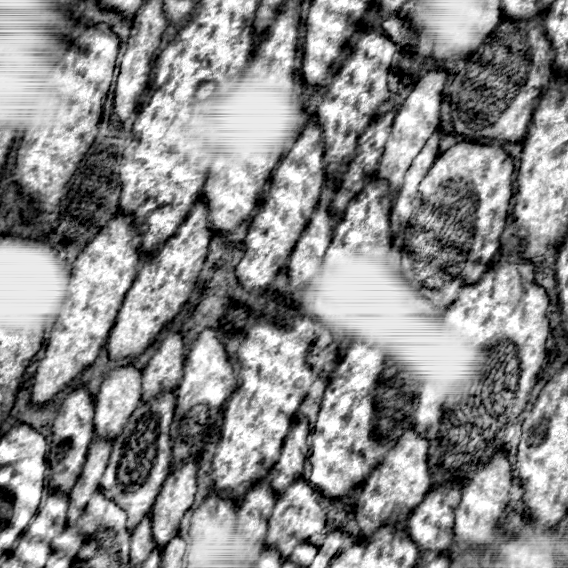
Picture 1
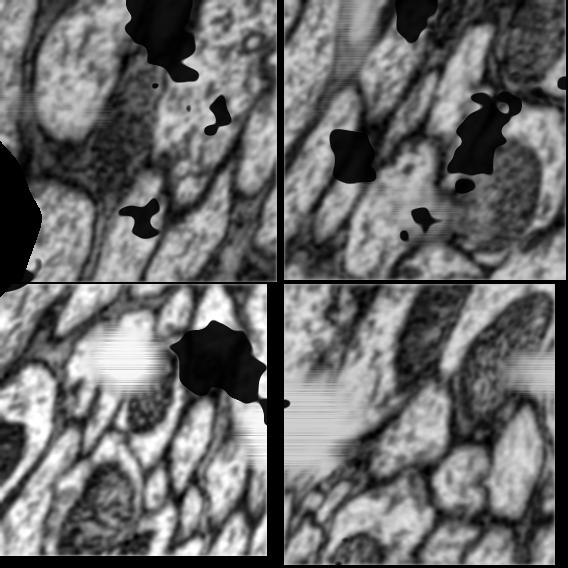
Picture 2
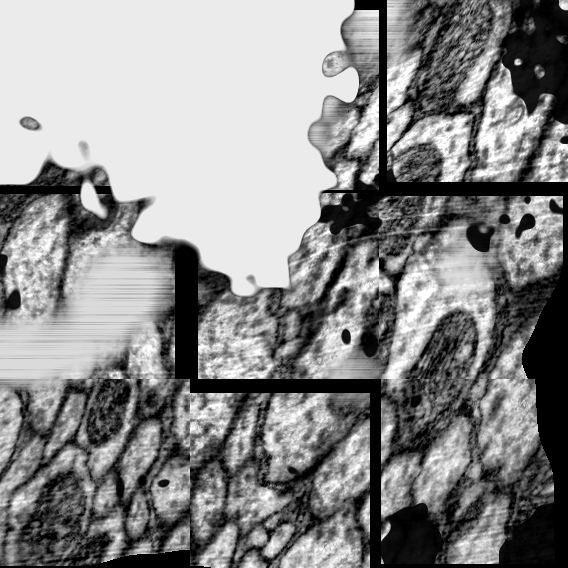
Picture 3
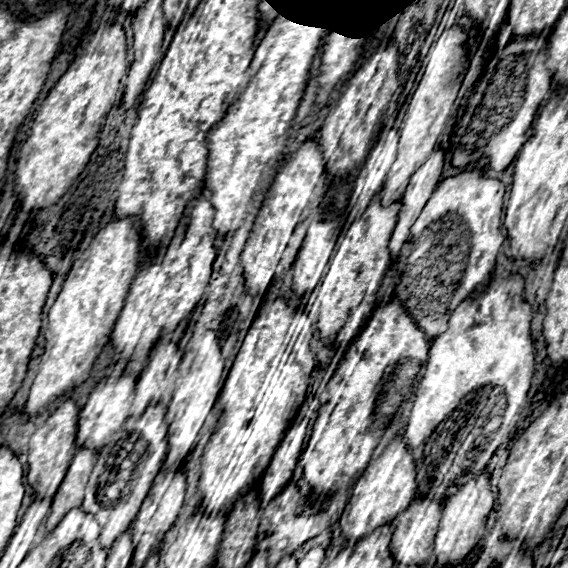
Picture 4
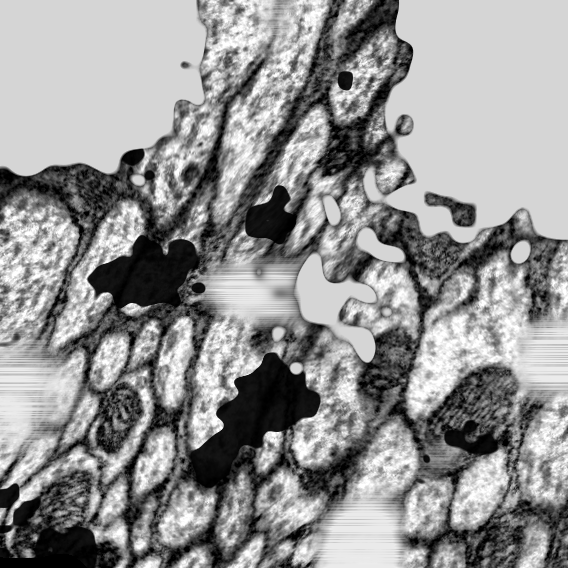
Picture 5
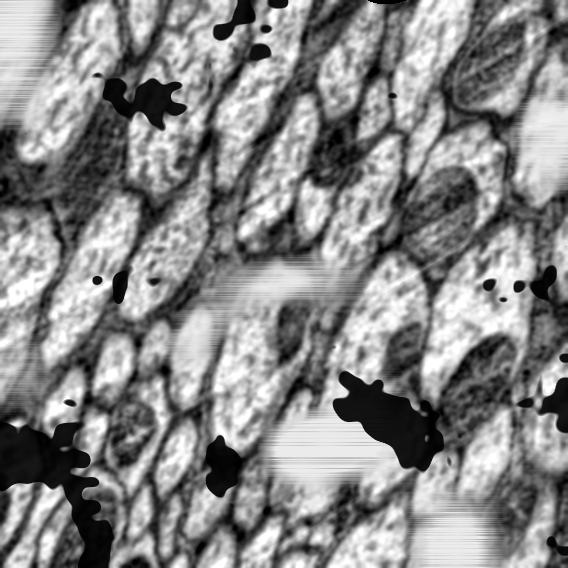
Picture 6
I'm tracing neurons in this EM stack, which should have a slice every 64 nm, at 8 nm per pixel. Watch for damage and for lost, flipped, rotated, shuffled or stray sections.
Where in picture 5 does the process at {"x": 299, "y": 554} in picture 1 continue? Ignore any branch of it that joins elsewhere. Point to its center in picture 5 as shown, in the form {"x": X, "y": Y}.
{"x": 280, "y": 555}

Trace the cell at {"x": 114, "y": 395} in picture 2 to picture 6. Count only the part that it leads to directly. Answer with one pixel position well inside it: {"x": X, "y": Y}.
{"x": 96, "y": 422}

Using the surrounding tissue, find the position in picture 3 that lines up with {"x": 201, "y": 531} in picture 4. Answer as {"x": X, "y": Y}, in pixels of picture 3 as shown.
{"x": 180, "y": 467}

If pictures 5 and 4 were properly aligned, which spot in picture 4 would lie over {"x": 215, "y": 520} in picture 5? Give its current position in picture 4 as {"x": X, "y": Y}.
{"x": 219, "y": 541}

